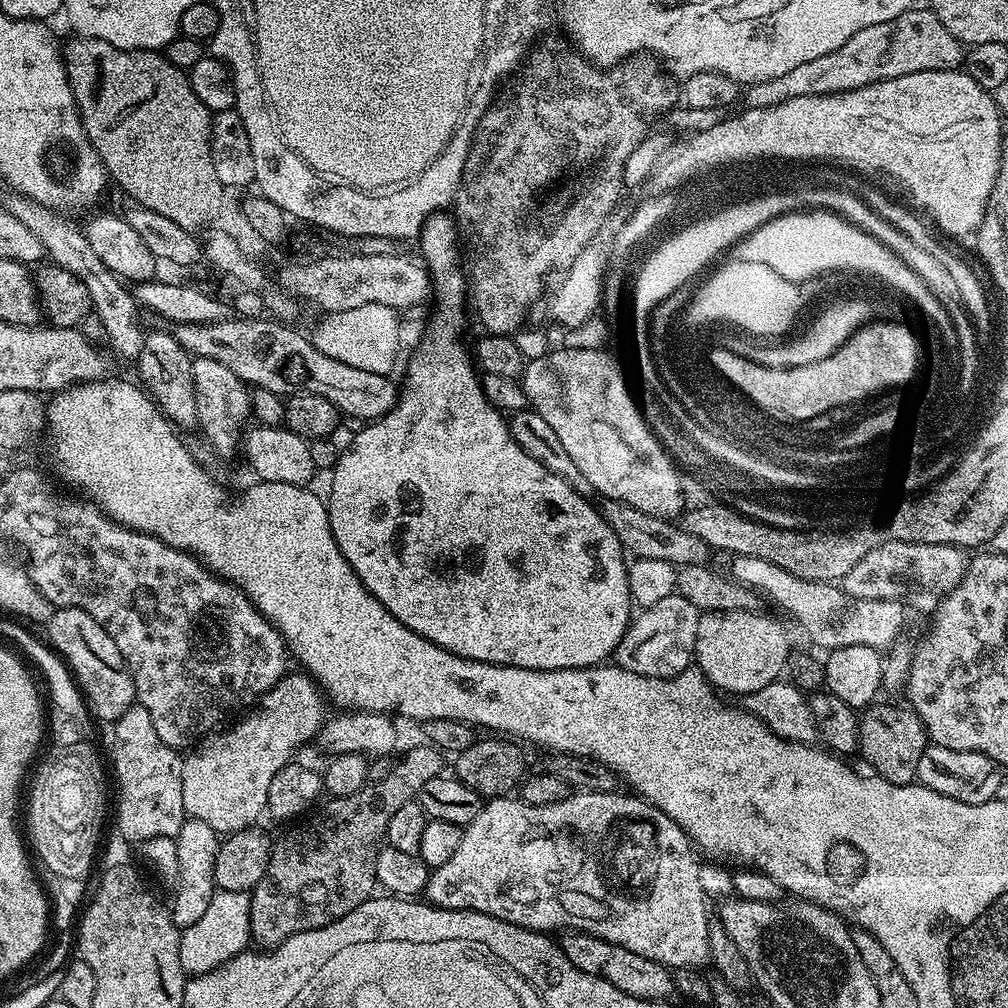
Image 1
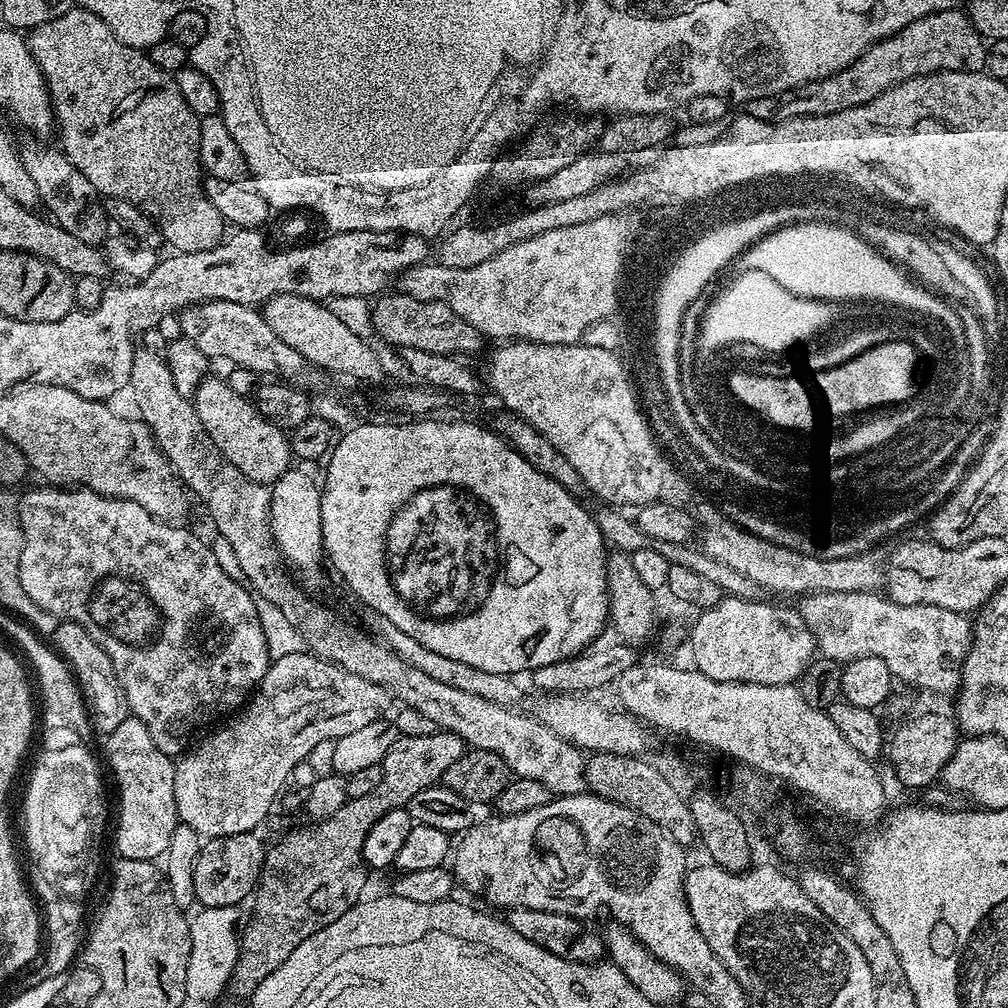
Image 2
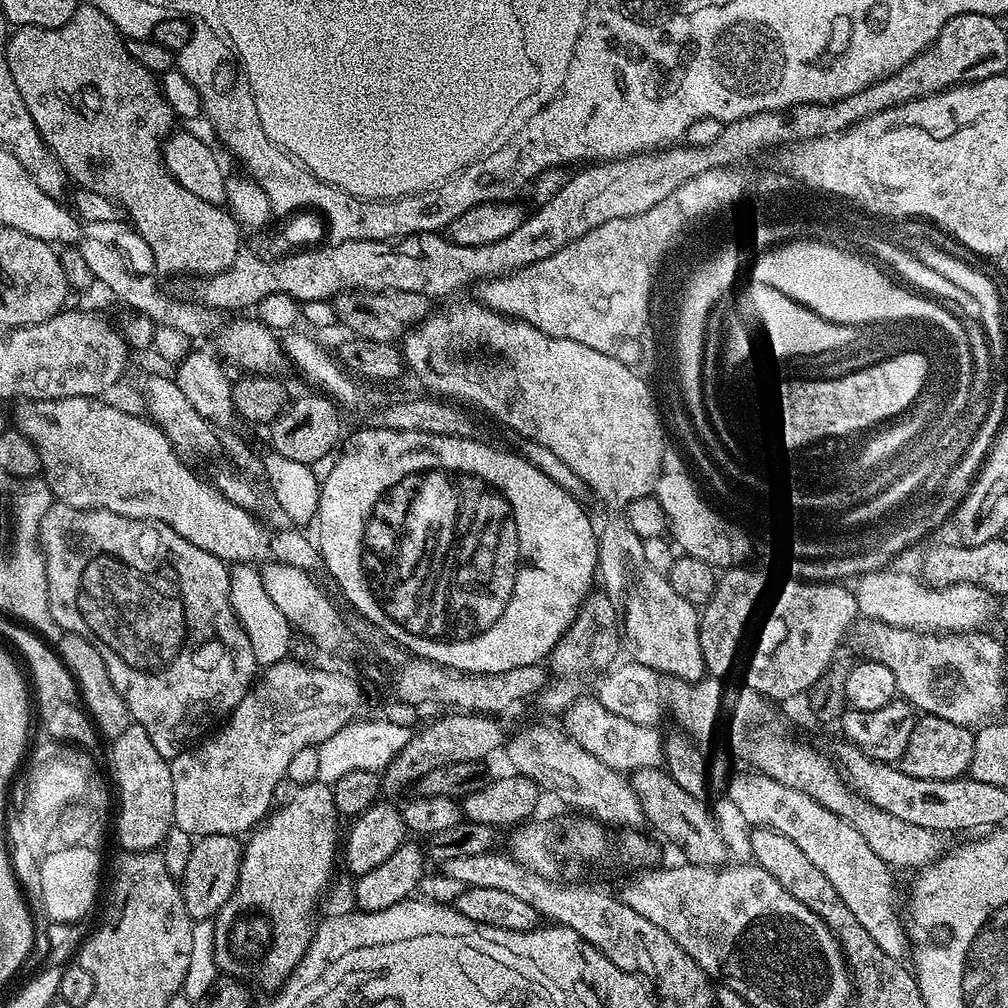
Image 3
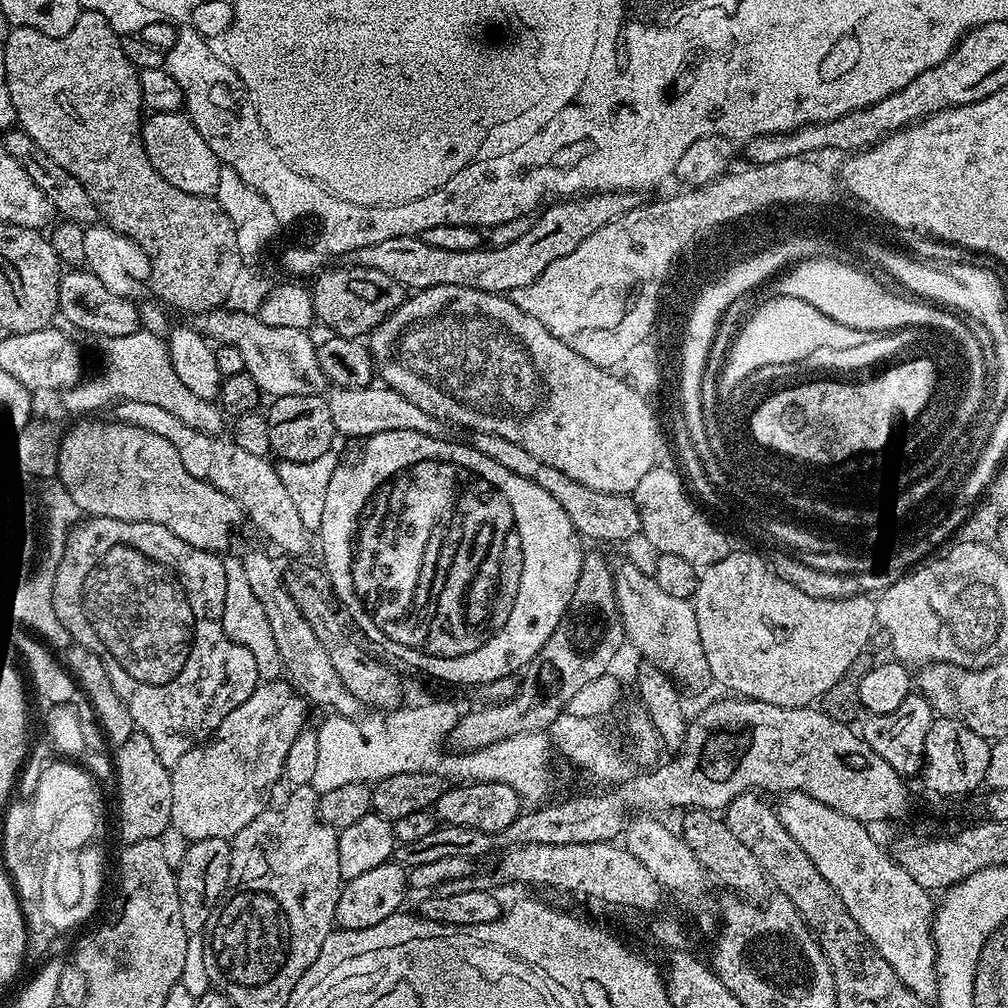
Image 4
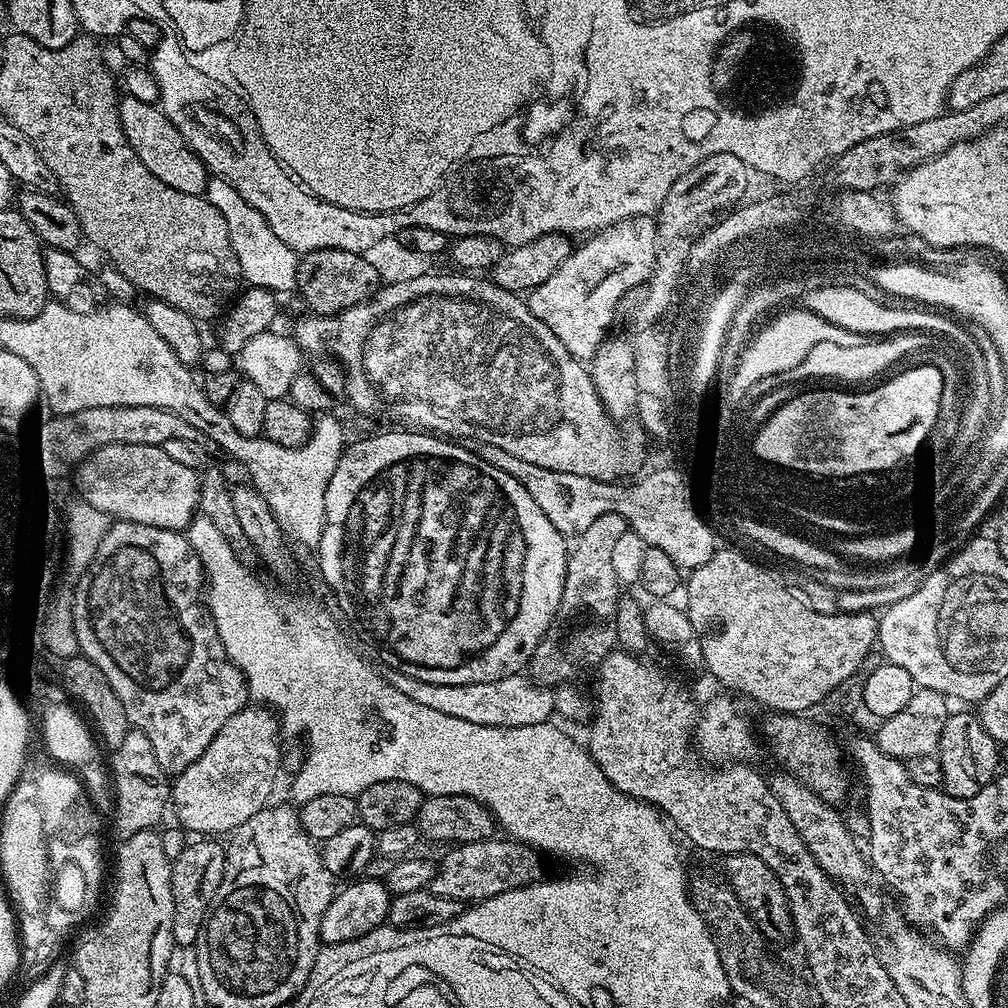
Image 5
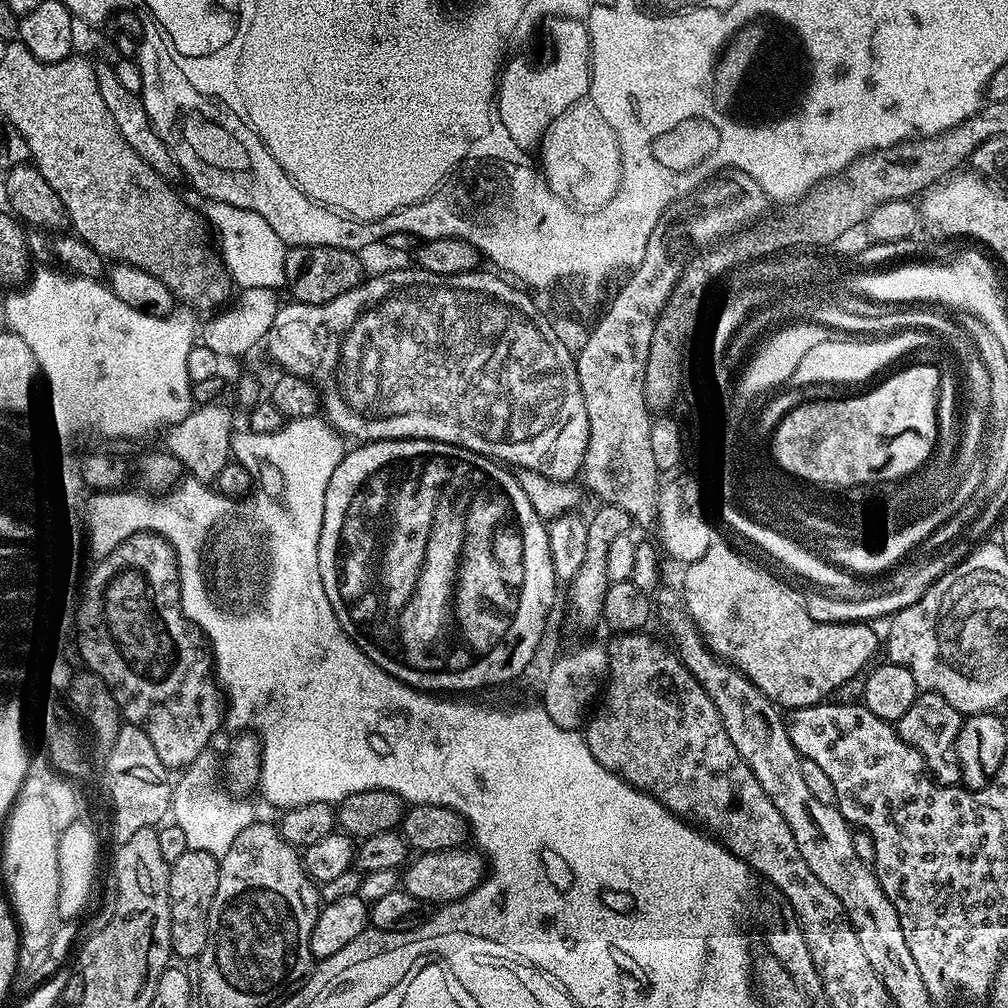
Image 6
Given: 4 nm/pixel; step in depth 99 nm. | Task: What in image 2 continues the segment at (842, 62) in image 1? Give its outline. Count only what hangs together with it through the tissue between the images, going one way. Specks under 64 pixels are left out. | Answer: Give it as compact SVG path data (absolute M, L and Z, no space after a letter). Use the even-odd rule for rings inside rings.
M947 8L941 12L931 12L928 16L918 18L910 22L902 30L898 30L892 36L872 44L850 66L838 70L821 80L811 80L805 84L799 84L797 88L791 88L778 96L767 96L757 100L748 100L742 106L747 115L759 120L779 122L781 120L793 120L799 116L825 116L826 114L838 114L842 110L850 110L854 106L862 106L878 94L906 82L910 78L929 76L935 72L982 72L985 71L984 63L988 57L988 44L983 36L974 30L974 26L968 20L963 11L956 8Z

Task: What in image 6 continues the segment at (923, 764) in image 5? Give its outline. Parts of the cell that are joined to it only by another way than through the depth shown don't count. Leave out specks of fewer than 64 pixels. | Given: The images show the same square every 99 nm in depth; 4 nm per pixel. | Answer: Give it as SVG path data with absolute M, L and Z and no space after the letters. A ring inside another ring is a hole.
M921 691L910 710L906 710L906 714L902 714L902 718L894 724L902 742L924 759L925 766L929 768L927 771L937 785L945 790L955 789L961 783L959 758L956 756L956 739L961 723L962 713L954 710L954 706L950 706L942 694Z

